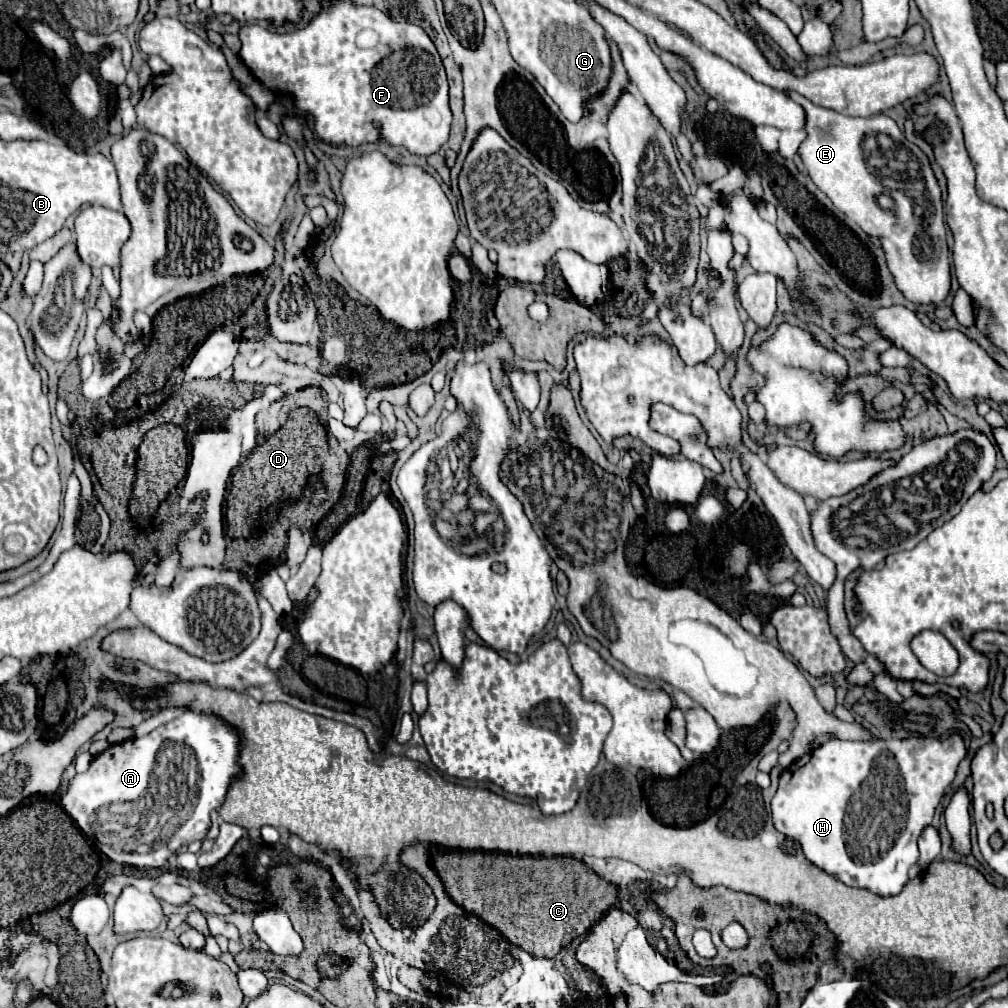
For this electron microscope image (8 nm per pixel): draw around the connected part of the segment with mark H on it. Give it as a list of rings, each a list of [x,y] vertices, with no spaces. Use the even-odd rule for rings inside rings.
[[[950,732],[946,738],[828,740],[782,772],[778,790],[772,798],[774,826],[782,834],[798,840],[812,864],[844,880],[844,884],[868,888],[880,896],[894,896],[918,864],[918,836],[924,826],[932,822],[934,810],[944,790],[952,784],[964,756],[966,746],[960,732]],[[868,800],[876,804],[876,820],[874,812],[868,810]]]

